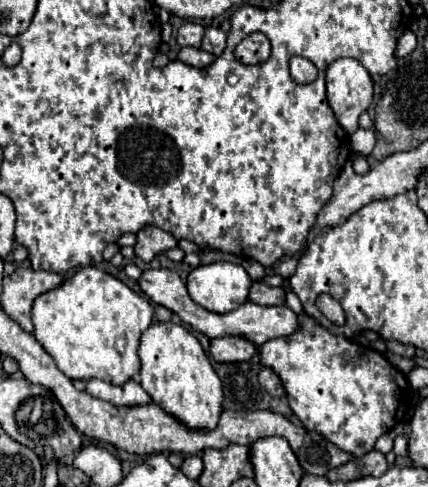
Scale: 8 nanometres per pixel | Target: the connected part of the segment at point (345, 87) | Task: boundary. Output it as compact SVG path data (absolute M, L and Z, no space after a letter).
M340 58L326 70L326 96L338 124L354 134L358 116L372 104L372 78L354 58Z

